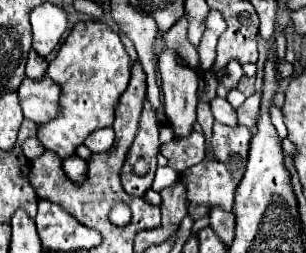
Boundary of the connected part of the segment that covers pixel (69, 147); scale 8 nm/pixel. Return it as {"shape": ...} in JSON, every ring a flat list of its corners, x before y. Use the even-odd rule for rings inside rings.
{"shape":[[89,20,73,28,55,60,49,62,47,74,63,88,61,116,45,126,37,126,37,138,45,150,65,160,75,154,77,146,81,146,91,132,113,124,115,106,129,84,131,62,119,34,103,22]]}

